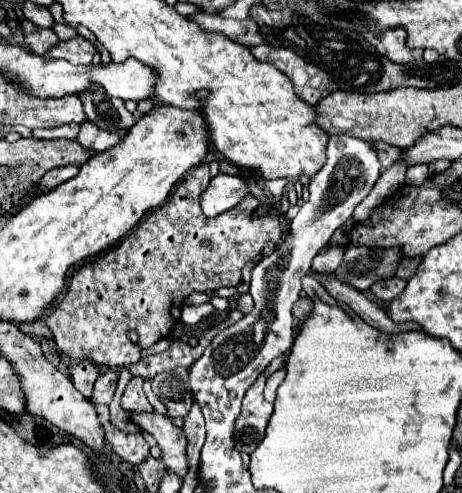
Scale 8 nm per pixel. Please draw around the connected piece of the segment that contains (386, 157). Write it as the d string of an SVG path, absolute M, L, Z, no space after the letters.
M374 142L374 148L378 150L378 158L380 158L382 168L390 168L402 154L402 150L398 146L390 146L384 142Z

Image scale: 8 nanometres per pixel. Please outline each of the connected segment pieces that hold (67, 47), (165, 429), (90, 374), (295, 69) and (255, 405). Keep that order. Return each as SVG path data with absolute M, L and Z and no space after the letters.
M76 36L72 40L66 40L66 42L60 42L58 46L54 46L50 52L44 55L44 58L64 59L72 64L91 64L94 58L94 52L96 48L84 40L82 36Z
M128 412L130 422L136 424L140 430L152 434L162 450L162 456L158 458L164 462L168 472L174 472L178 476L184 476L188 470L186 462L186 436L182 428L174 426L168 416L162 416L158 412Z
M82 360L82 362L72 364L70 378L72 378L74 386L76 386L76 388L86 396L86 398L90 398L92 384L94 384L94 382L96 382L96 378L98 378L96 364L92 364L90 360Z
M266 44L266 46L250 46L250 52L254 54L256 60L270 62L278 70L282 70L292 80L296 94L312 106L316 106L316 102L320 102L320 98L324 98L336 90L336 84L330 80L330 76L324 70L302 60L292 50L274 48L274 46Z
M282 354L280 358L274 358L270 366L266 368L266 372L260 374L260 378L252 384L252 388L246 392L242 400L242 412L236 418L236 426L234 426L234 444L240 452L246 450L246 454L250 454L258 446L258 442L264 438L266 424L274 410L272 404L268 404L262 396L264 380L268 374L280 370L284 362L286 362L286 354Z

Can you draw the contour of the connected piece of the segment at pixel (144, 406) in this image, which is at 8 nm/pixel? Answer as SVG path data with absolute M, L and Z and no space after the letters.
M134 390L134 394L128 394L128 398L122 398L124 410L152 410L152 404L148 402L144 390Z

